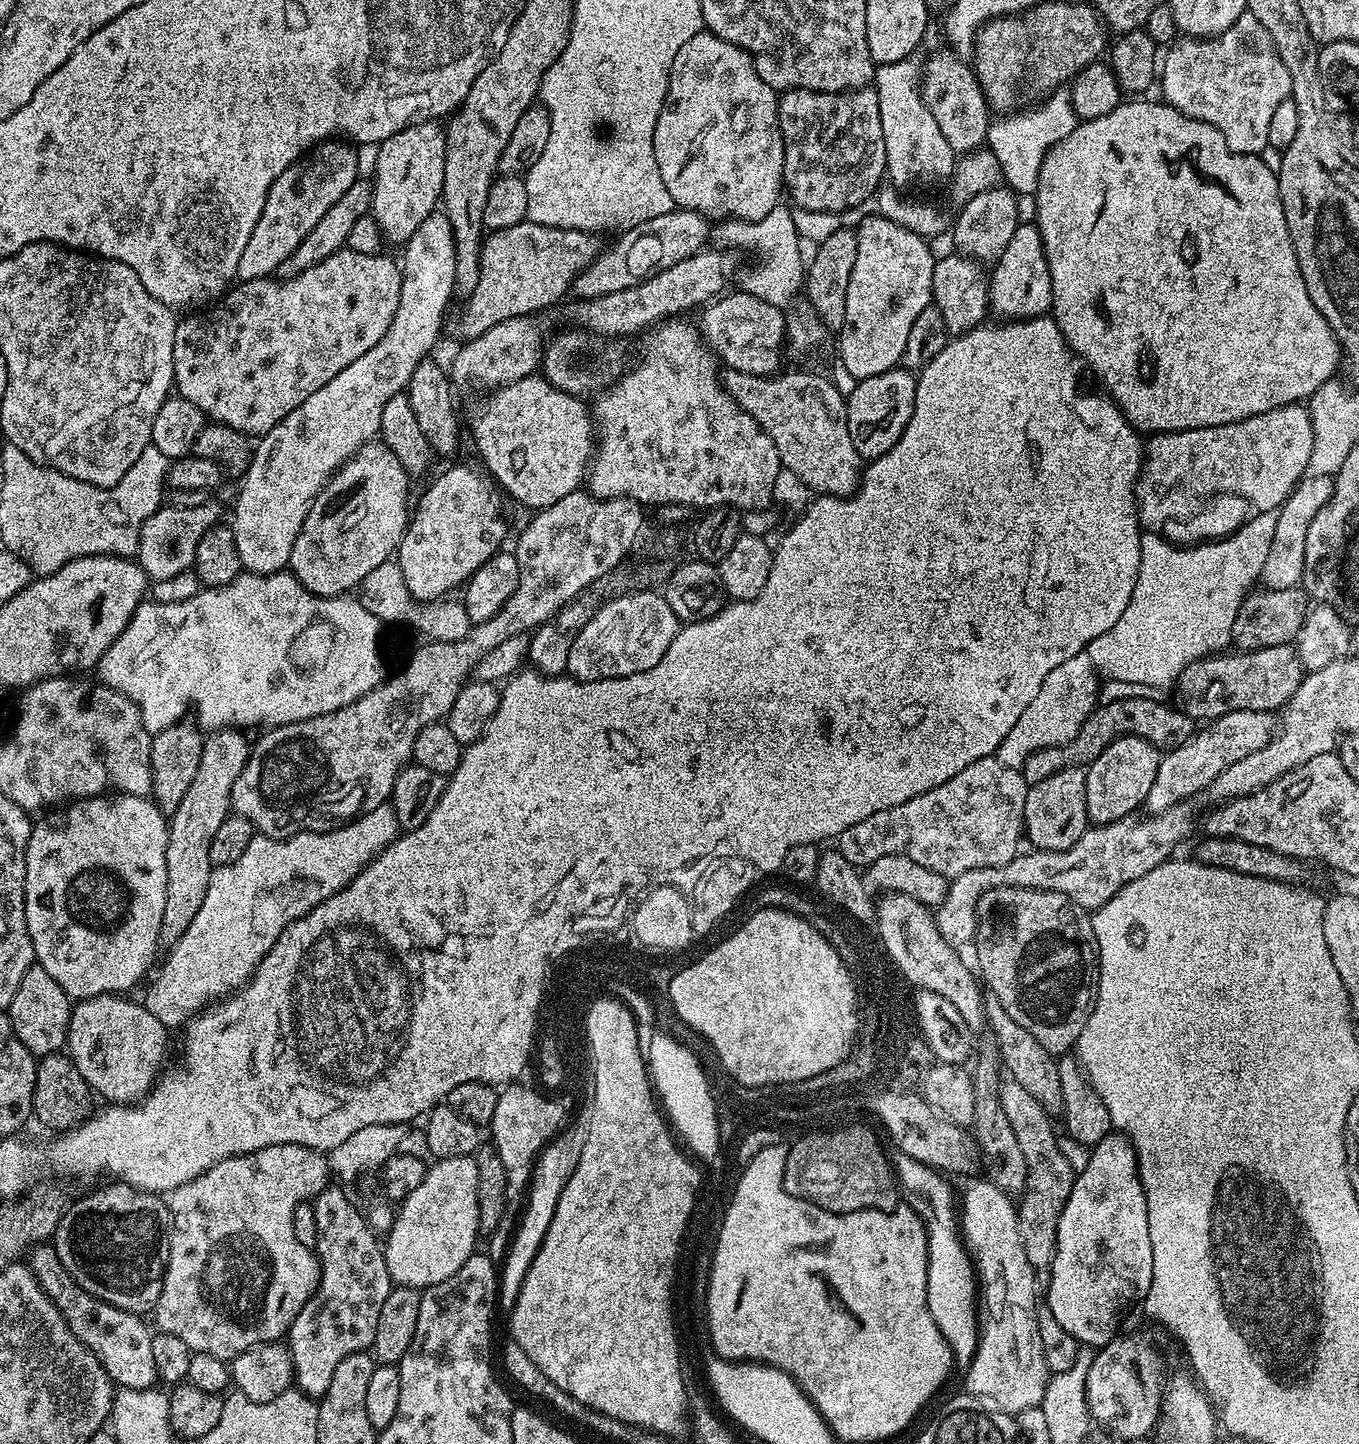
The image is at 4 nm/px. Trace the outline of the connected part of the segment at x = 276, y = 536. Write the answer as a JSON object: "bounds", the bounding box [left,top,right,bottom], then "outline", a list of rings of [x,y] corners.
{"bounds":[230,211,456,576],"outline":[[[443,211],[432,212],[430,218],[426,218],[426,222],[422,222],[422,226],[418,226],[418,230],[414,230],[412,237],[403,245],[402,251],[404,251],[404,264],[402,260],[400,293],[398,294],[396,313],[390,322],[390,330],[386,330],[384,337],[374,346],[370,346],[370,350],[366,350],[366,354],[362,354],[362,358],[354,358],[354,362],[350,362],[350,366],[346,366],[346,370],[342,370],[342,374],[334,374],[334,378],[330,378],[330,382],[326,382],[326,386],[322,386],[322,390],[314,390],[314,394],[310,394],[310,398],[306,398],[306,402],[302,402],[302,406],[298,406],[298,410],[290,410],[290,414],[286,414],[286,418],[282,418],[282,422],[278,422],[278,426],[274,426],[269,432],[265,432],[263,436],[259,437],[252,454],[252,460],[248,464],[248,469],[244,471],[243,477],[239,481],[239,484],[241,484],[240,493],[236,496],[236,513],[233,514],[232,521],[230,521],[232,533],[238,542],[238,558],[240,559],[241,569],[265,576],[271,572],[285,571],[288,568],[288,559],[294,550],[294,542],[302,530],[302,522],[310,510],[313,498],[327,486],[328,481],[331,480],[336,471],[345,462],[352,459],[352,456],[363,444],[377,439],[380,431],[380,415],[386,406],[386,402],[390,402],[390,398],[394,398],[398,393],[407,389],[414,370],[421,361],[429,357],[431,352],[428,351],[435,346],[436,339],[440,336],[440,326],[444,322],[444,311],[447,310],[452,296],[454,297],[454,287],[456,285],[456,279],[454,278],[454,234],[452,233],[448,217],[444,215]]]}

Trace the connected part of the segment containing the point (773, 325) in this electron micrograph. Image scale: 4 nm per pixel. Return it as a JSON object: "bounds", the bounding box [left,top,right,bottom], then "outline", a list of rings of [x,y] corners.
{"bounds":[698,292,786,376],"outline":[[[730,292],[713,299],[703,309],[704,317],[698,320],[703,339],[725,369],[733,368],[755,376],[779,373],[780,355],[786,352],[785,313],[749,292]]]}

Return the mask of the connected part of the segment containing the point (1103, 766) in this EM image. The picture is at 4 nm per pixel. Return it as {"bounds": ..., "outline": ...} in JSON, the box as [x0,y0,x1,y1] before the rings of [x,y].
{"bounds":[1086,736,1162,825],"outline":[[[1123,736],[1086,768],[1086,810],[1089,821],[1093,825],[1113,824],[1116,820],[1128,820],[1136,807],[1143,805],[1150,794],[1150,788],[1157,777],[1159,762],[1162,757],[1161,749],[1155,748],[1146,738]]]}

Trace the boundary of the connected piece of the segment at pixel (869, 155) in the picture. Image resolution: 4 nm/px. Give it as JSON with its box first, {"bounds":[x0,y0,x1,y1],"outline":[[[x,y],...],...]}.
{"bounds":[778,87,886,212],"outline":[[[875,87],[853,92],[815,92],[789,88],[779,97],[778,122],[784,143],[783,187],[792,195],[791,203],[808,212],[844,212],[863,200],[875,197],[886,176],[886,142],[882,138],[882,110],[878,110]]]}

